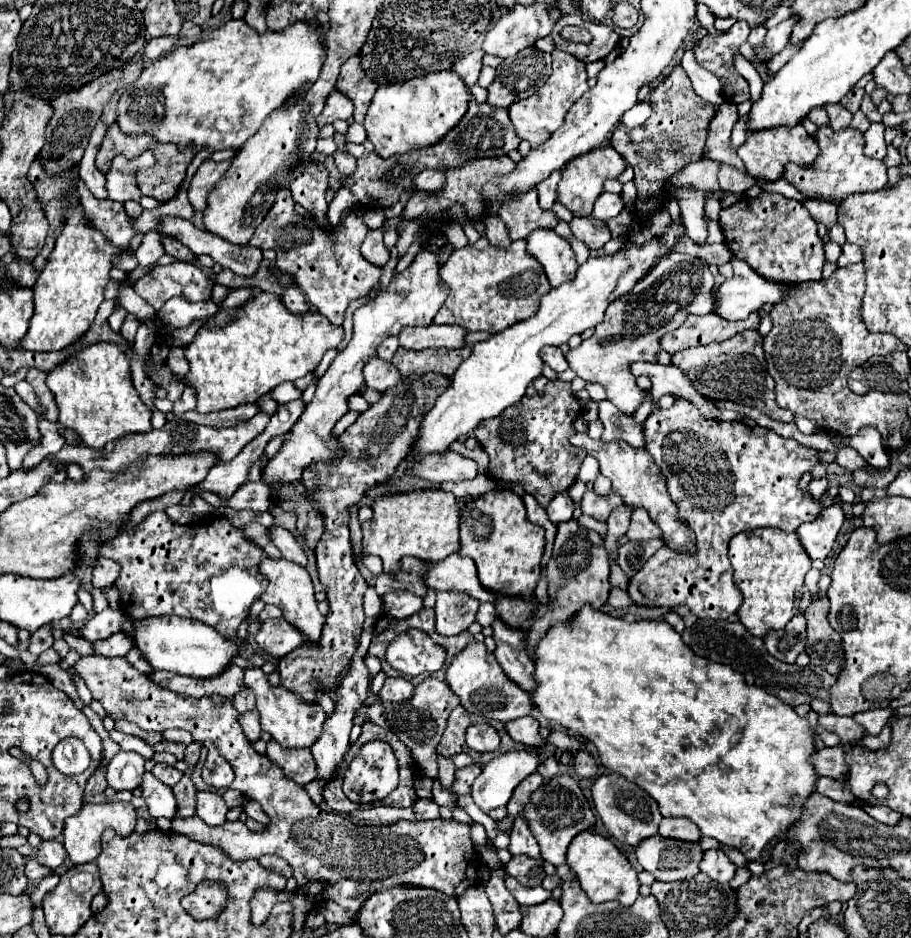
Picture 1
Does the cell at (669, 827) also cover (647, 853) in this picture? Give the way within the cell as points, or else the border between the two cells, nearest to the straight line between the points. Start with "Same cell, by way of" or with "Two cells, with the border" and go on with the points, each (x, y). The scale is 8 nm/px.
Two cells, with the border (658, 833), (660, 833), (660, 836), (664, 836), (664, 838), (677, 838), (680, 840), (696, 842), (700, 841)

